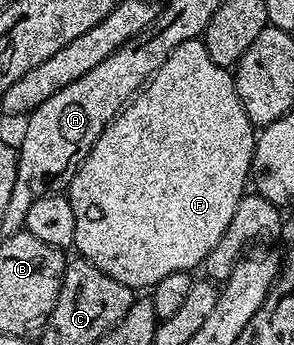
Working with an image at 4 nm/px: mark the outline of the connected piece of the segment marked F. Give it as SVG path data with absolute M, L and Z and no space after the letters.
M197 38L182 42L162 62L162 66L148 81L146 90L141 91L131 102L124 105L124 109L112 119L112 123L104 129L104 133L97 138L94 146L88 152L88 157L80 163L74 178L68 183L66 195L70 206L74 210L74 248L83 259L88 260L98 270L110 274L118 282L122 282L127 288L139 290L151 289L166 274L175 272L192 272L203 265L206 254L218 246L218 238L226 234L226 226L230 226L230 218L234 218L234 210L238 210L238 202L246 195L244 183L249 183L252 170L252 155L256 149L257 133L238 98L238 90L233 73L229 69L218 66L210 54L206 54L206 46L203 39Z

